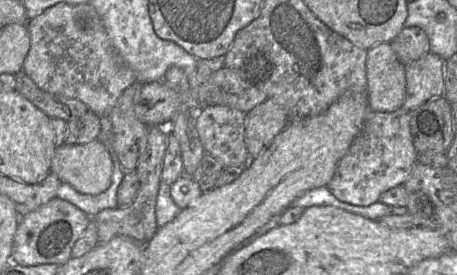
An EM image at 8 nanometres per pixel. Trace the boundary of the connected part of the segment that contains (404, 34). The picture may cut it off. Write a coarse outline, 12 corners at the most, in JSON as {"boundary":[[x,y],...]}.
{"boundary":[[403,27],[390,46],[404,66],[430,52],[422,28]]}

